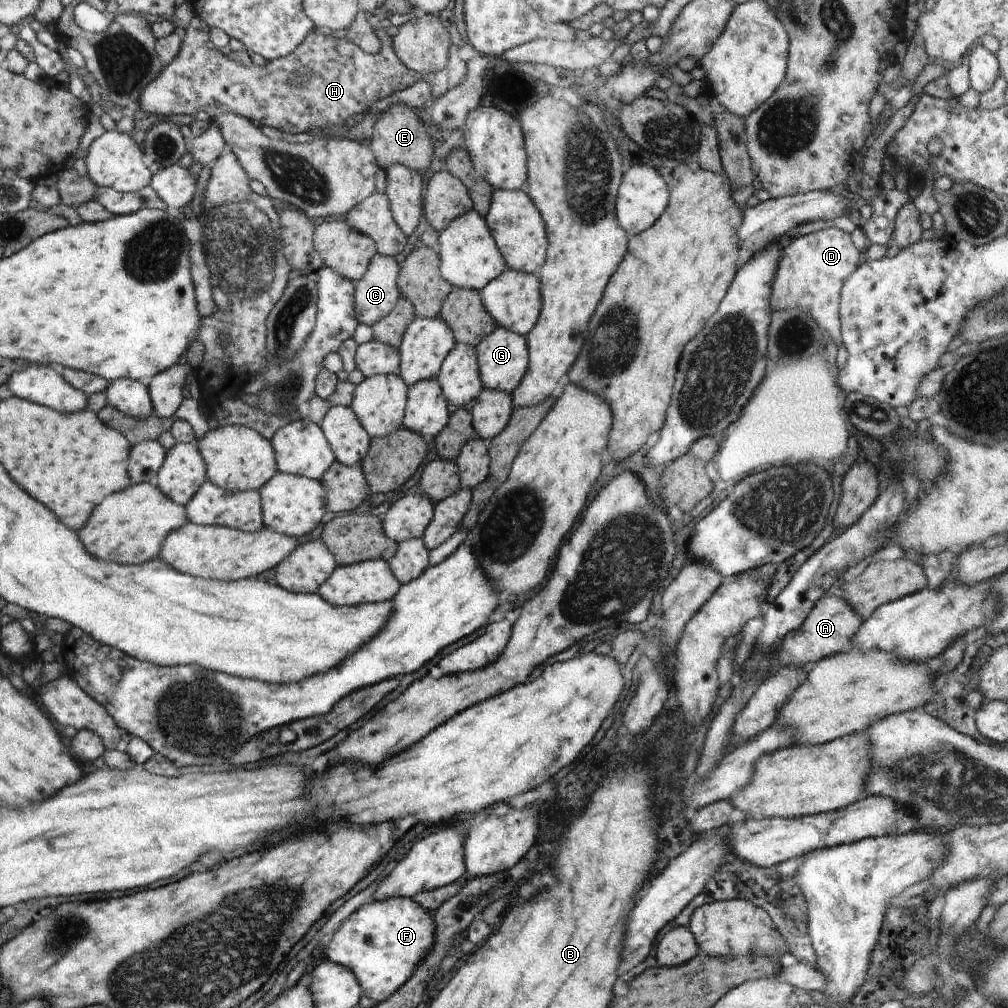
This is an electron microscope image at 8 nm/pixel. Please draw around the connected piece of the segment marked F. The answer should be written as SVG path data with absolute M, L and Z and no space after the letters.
M386 898L380 902L369 901L368 904L356 905L352 912L340 920L340 928L337 928L328 941L326 952L322 952L323 959L332 960L336 964L342 964L354 972L362 988L363 996L372 998L374 1002L384 1002L390 998L396 990L400 990L406 980L416 972L416 967L428 956L437 939L433 916L415 904L411 898Z

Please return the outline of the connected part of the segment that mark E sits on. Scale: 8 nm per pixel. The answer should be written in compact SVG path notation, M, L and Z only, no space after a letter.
M396 104L380 114L380 120L374 124L374 134L370 138L370 146L376 157L378 168L388 170L394 164L402 164L410 170L426 170L432 160L432 141L426 124L420 120L418 108Z

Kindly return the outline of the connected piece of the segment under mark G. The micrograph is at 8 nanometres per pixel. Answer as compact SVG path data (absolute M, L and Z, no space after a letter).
M496 327L480 344L476 346L480 380L482 386L488 390L501 390L512 394L520 384L526 370L528 370L528 347L526 336L510 332L506 328Z

